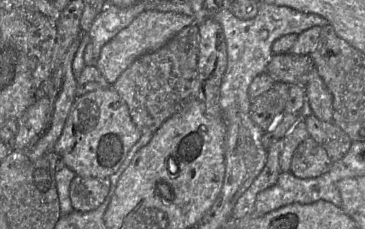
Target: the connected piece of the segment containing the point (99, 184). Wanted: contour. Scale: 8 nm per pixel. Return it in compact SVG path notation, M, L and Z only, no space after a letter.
M76 175L70 183L70 199L74 210L89 212L99 207L110 191L110 178Z

